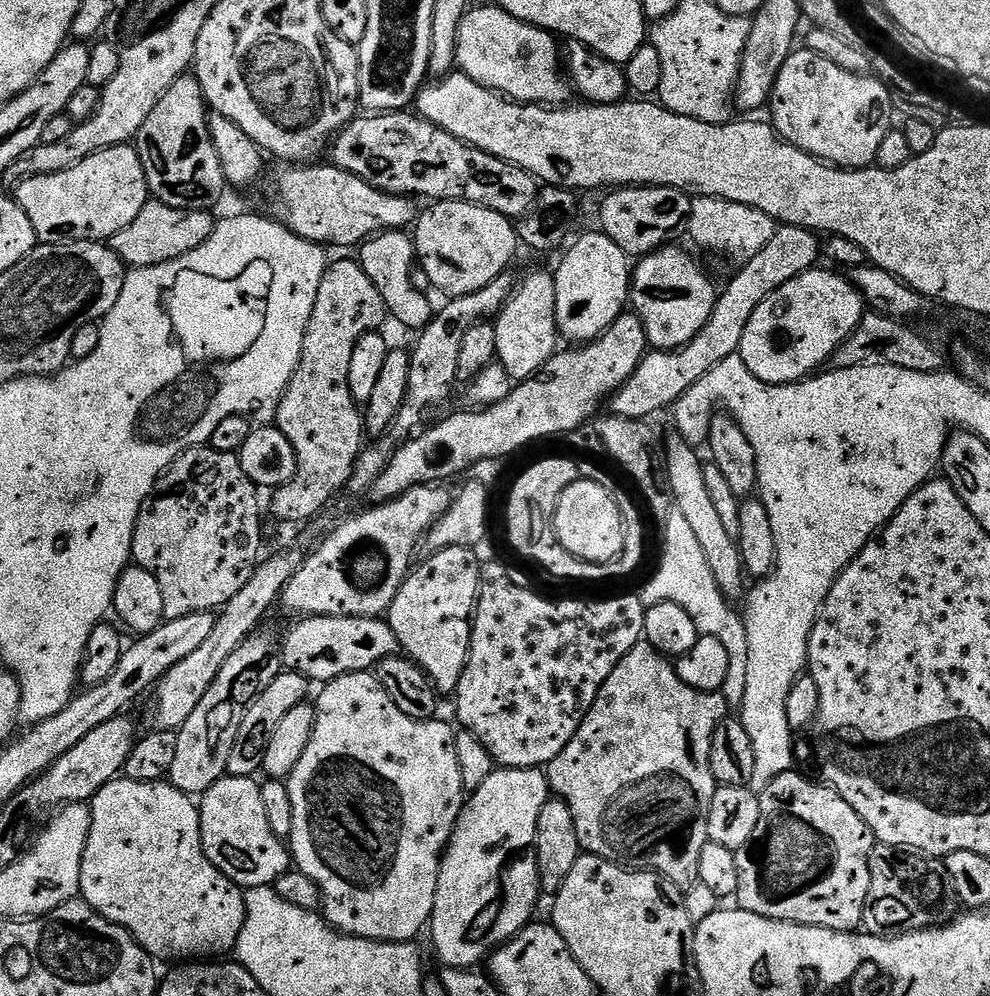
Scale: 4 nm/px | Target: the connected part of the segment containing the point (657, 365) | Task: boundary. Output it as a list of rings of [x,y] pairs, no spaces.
[[[789,224],[777,227],[774,238],[766,242],[765,248],[758,250],[754,258],[743,261],[739,265],[740,273],[722,288],[704,329],[685,348],[649,351],[632,377],[611,397],[611,411],[631,420],[648,420],[663,408],[671,409],[676,400],[682,398],[682,394],[686,394],[686,390],[690,390],[698,378],[714,370],[722,358],[739,353],[750,314],[754,314],[754,310],[758,310],[758,306],[762,306],[762,302],[766,302],[774,290],[786,286],[790,278],[798,278],[798,274],[817,267],[821,260],[822,240],[812,229]]]

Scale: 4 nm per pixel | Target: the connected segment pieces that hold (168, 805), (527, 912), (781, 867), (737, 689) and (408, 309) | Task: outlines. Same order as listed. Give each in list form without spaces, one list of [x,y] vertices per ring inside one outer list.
[[[127,778],[111,780],[90,801],[92,809],[92,825],[88,835],[88,845],[82,854],[82,870],[80,871],[79,895],[98,914],[102,914],[110,922],[121,924],[128,929],[137,942],[148,952],[148,955],[160,960],[176,960],[172,962],[200,962],[205,958],[220,958],[223,952],[231,953],[238,942],[238,934],[242,934],[242,926],[246,922],[246,902],[244,892],[239,884],[235,884],[210,858],[206,858],[202,846],[202,830],[200,829],[200,809],[197,801],[188,793],[178,790],[170,782],[134,782]]]
[[[497,767],[465,799],[464,809],[458,814],[458,822],[452,831],[452,837],[448,843],[448,848],[444,851],[444,857],[440,859],[440,873],[438,874],[438,890],[434,894],[434,910],[430,921],[430,933],[432,932],[432,944],[436,947],[436,952],[440,955],[441,965],[449,968],[475,969],[476,964],[480,964],[489,959],[496,949],[502,947],[512,940],[522,929],[533,923],[536,912],[536,903],[542,897],[542,877],[540,875],[540,860],[536,856],[536,831],[538,830],[538,818],[544,809],[544,803],[550,799],[550,789],[548,787],[548,778],[544,768],[501,768]]]
[[[793,770],[774,778],[766,790],[759,793],[758,827],[746,846],[736,851],[738,890],[735,903],[745,912],[753,912],[771,920],[805,924],[835,932],[855,932],[864,923],[864,907],[870,894],[872,871],[870,854],[878,841],[870,826],[854,814],[854,810],[833,788],[807,780]]]
[[[675,510],[669,511],[668,521],[664,524],[664,553],[660,556],[660,569],[656,577],[645,586],[642,596],[648,604],[674,602],[694,618],[694,626],[701,636],[718,638],[730,654],[730,667],[726,670],[726,682],[723,686],[724,697],[729,709],[739,709],[742,698],[746,698],[746,662],[750,662],[750,646],[746,646],[746,626],[743,615],[734,609],[733,601],[727,600],[706,566],[706,554],[698,546],[694,530],[686,523],[686,518]]]
[[[404,230],[379,233],[359,245],[358,259],[370,282],[378,286],[378,294],[382,294],[387,315],[391,319],[393,316],[404,328],[419,330],[426,327],[434,315],[434,308],[428,305],[429,297],[414,290],[410,282],[412,269],[418,260],[413,237]]]

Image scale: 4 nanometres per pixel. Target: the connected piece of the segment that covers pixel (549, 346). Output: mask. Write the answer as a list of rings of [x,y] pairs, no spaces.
[[[532,272],[519,281],[504,311],[495,317],[496,360],[513,381],[530,380],[543,372],[550,358],[558,351],[558,329],[555,308],[555,275],[549,272]]]

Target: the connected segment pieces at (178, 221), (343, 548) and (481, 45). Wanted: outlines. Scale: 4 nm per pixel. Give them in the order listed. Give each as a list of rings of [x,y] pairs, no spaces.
[[[149,199],[146,206],[126,230],[118,230],[110,241],[110,247],[119,254],[129,269],[158,266],[162,262],[170,262],[174,258],[182,258],[190,250],[202,246],[206,238],[210,238],[216,229],[217,217],[212,217],[211,211],[178,210],[174,206],[166,206],[161,200]]]
[[[425,486],[411,488],[406,494],[389,500],[386,504],[376,504],[349,520],[344,520],[324,541],[316,553],[309,555],[304,564],[290,578],[290,582],[282,590],[278,604],[285,608],[292,618],[309,616],[375,616],[383,617],[394,602],[404,579],[414,567],[412,559],[416,556],[422,538],[427,536],[432,525],[444,515],[450,503],[450,492],[444,486]]]
[[[499,6],[493,8],[473,7],[464,15],[462,26],[458,30],[458,54],[456,62],[459,71],[478,82],[483,88],[491,92],[498,92],[501,96],[515,100],[521,104],[543,104],[545,106],[560,106],[570,96],[570,81],[562,71],[562,52],[558,47],[557,37],[542,28],[535,28],[533,24],[524,24],[514,18],[509,12]]]

